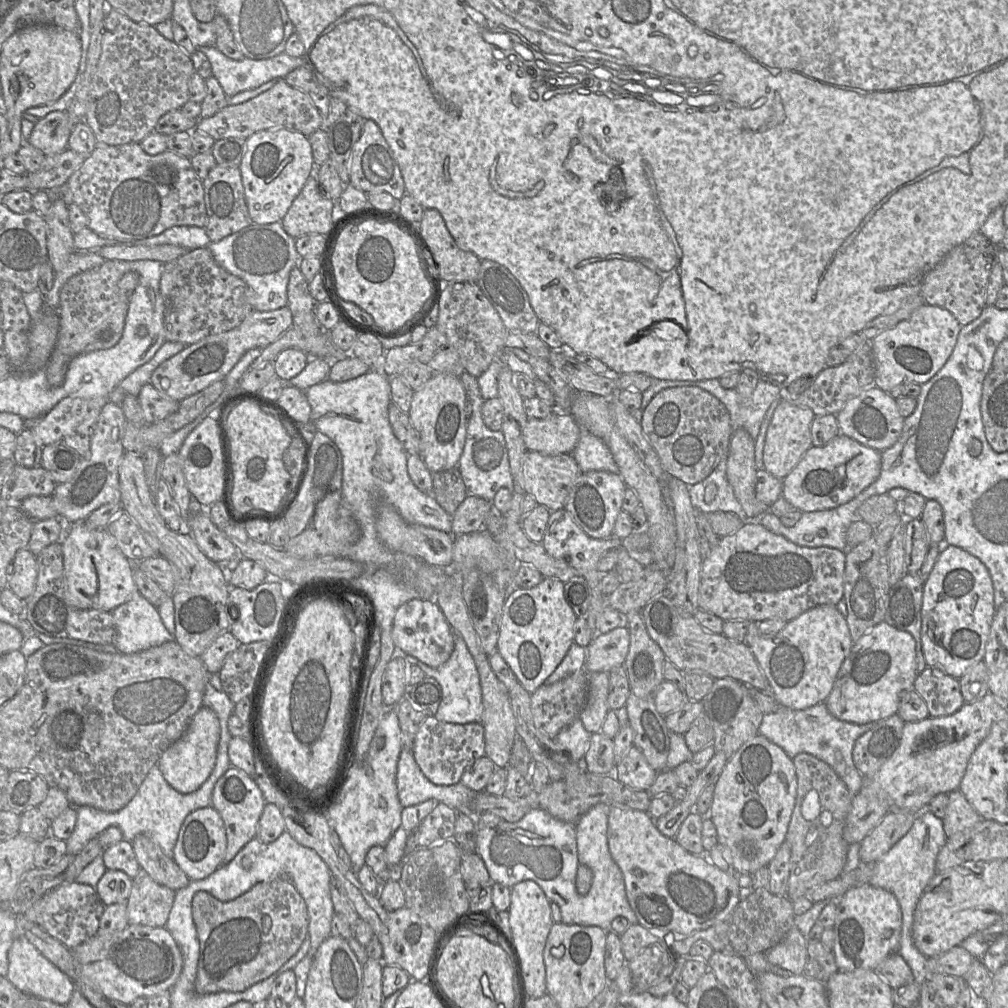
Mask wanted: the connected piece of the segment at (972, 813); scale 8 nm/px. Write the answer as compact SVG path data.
M959 789L948 794L948 805L942 819L946 838L977 824L982 819Z

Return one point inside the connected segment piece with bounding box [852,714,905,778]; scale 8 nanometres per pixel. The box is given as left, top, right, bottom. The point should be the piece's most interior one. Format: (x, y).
(874, 747)

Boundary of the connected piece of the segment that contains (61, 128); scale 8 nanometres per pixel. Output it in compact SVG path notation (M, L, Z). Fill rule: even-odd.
M53 111L34 124L26 142L46 156L58 154L68 148L73 127L65 111Z

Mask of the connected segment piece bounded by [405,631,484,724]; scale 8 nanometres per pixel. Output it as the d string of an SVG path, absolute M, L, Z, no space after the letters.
M453 631L453 636L454 650L442 666L432 668L410 655L407 655L405 660L409 664L419 666L426 676L432 677L439 682L442 690L442 700L435 714L438 720L458 724L481 722L484 708L479 673L462 636L455 631Z

